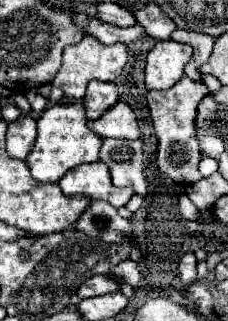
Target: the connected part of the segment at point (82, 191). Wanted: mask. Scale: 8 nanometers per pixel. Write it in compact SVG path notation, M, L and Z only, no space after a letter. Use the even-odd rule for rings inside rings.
M88 163L88 165L78 165L70 169L60 181L60 189L68 197L86 197L86 199L102 199L108 201L110 205L124 207L128 199L134 195L130 187L126 189L116 189L110 181L110 169L102 163Z

